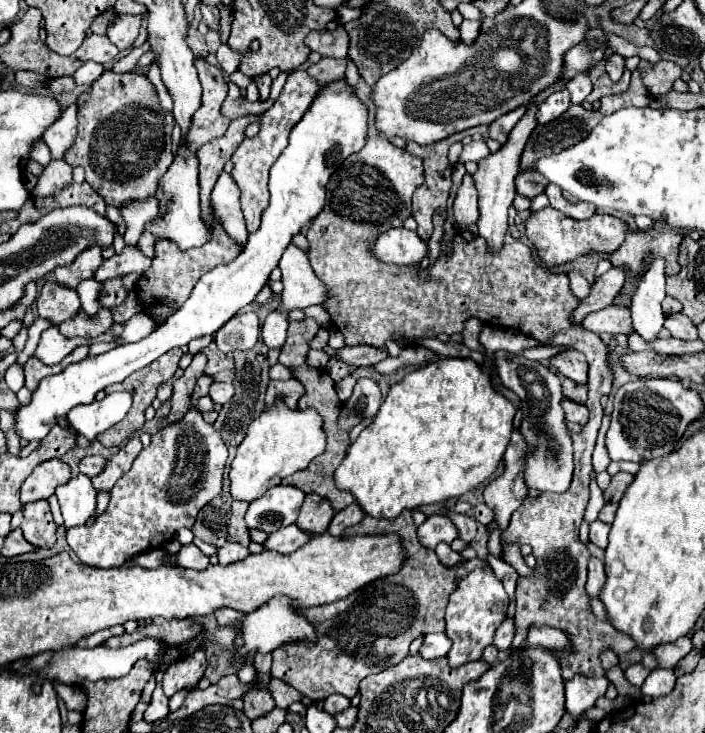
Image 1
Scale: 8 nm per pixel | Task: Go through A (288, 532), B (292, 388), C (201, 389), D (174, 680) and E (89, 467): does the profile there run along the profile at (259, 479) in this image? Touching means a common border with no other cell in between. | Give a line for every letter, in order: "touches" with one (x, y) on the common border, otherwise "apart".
A: apart
B: touches (284, 402)
C: apart
D: apart
E: apart

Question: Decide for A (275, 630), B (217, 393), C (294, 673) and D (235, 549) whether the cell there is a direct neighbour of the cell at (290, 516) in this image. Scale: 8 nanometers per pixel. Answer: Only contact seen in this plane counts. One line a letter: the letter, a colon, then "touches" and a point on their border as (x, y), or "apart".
A: apart
B: apart
C: apart
D: apart

